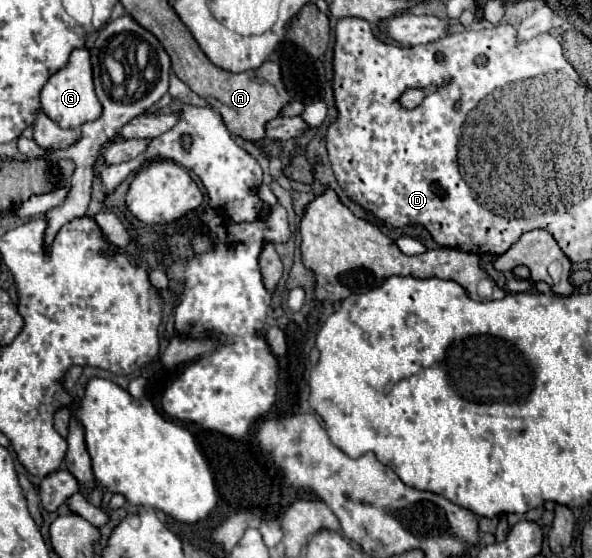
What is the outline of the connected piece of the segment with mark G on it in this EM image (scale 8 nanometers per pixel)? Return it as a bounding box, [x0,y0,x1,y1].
[41,48,101,128]

